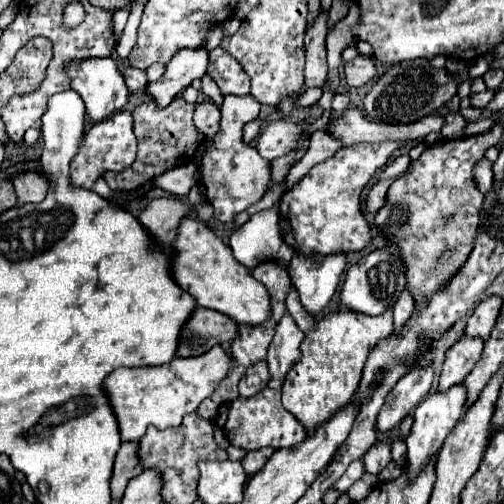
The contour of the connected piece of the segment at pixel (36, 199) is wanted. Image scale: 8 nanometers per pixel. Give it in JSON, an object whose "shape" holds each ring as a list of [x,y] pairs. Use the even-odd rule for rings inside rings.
{"shape":[[[36,171],[20,173],[18,177],[12,179],[12,183],[16,187],[18,205],[24,205],[24,203],[40,203],[46,197],[46,191],[48,191],[46,177],[40,175],[40,173],[36,173]]]}

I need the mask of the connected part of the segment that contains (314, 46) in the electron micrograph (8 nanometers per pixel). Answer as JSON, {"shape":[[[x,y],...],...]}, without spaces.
{"shape":[[[320,7],[316,19],[312,25],[306,27],[304,43],[306,43],[306,69],[304,79],[306,87],[322,87],[328,75],[328,63],[326,63],[326,33],[328,33],[328,17],[330,11]]]}

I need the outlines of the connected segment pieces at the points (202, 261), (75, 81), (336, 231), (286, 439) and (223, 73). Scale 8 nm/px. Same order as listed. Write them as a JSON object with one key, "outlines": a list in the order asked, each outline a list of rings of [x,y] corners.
{"outlines":[[[[184,219],[180,223],[178,237],[174,239],[172,249],[176,253],[172,267],[174,279],[184,291],[196,297],[200,307],[220,311],[236,323],[244,325],[260,325],[270,317],[270,293],[266,291],[266,287],[262,287],[262,283],[252,277],[250,269],[242,267],[234,259],[232,249],[222,243],[206,227],[206,223],[198,219]]],[[[112,57],[106,59],[76,59],[74,63],[66,65],[66,75],[70,77],[70,85],[74,91],[80,93],[80,97],[86,103],[86,111],[94,121],[104,121],[110,115],[118,113],[128,103],[128,87],[124,83],[122,73],[118,71],[118,65]]],[[[412,141],[354,143],[354,147],[342,147],[332,159],[310,169],[310,173],[280,199],[284,241],[304,255],[362,251],[372,239],[372,229],[360,211],[360,191],[370,183],[372,175],[386,165],[392,153],[408,143]]],[[[270,387],[262,389],[258,395],[248,397],[248,399],[238,397],[228,409],[224,433],[234,447],[242,447],[246,451],[254,451],[260,447],[282,449],[282,447],[298,445],[306,439],[306,429],[302,427],[302,423],[282,407],[280,391],[270,389]]],[[[222,47],[210,51],[208,75],[218,83],[220,91],[232,95],[248,95],[250,93],[250,77],[244,67]]]]}

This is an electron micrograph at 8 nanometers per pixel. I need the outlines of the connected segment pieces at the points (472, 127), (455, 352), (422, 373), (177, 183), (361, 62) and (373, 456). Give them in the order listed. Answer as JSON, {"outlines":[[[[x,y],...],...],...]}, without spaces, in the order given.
{"outlines":[[[[484,117],[484,119],[478,119],[478,121],[466,123],[466,127],[464,127],[464,135],[466,135],[466,137],[470,137],[470,135],[486,133],[492,125],[494,125],[494,119],[490,119],[490,117]]],[[[462,337],[454,347],[446,351],[446,361],[440,373],[440,385],[438,391],[446,393],[450,387],[462,383],[466,375],[474,369],[478,359],[482,357],[482,341],[472,337]]],[[[414,367],[412,371],[408,371],[384,401],[380,415],[376,419],[376,429],[380,429],[380,433],[394,429],[422,399],[426,399],[432,381],[434,381],[432,367],[424,369]]],[[[186,163],[182,167],[174,167],[166,173],[162,173],[154,183],[174,195],[186,197],[186,193],[192,189],[192,185],[198,181],[198,167],[194,163]]],[[[358,55],[354,61],[344,65],[344,75],[350,87],[362,87],[376,77],[376,63],[372,61],[372,57]]],[[[386,437],[382,441],[376,441],[370,451],[364,457],[366,463],[366,471],[378,475],[390,461],[392,461],[392,437]]]]}

